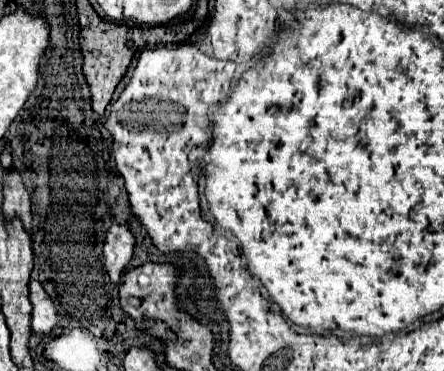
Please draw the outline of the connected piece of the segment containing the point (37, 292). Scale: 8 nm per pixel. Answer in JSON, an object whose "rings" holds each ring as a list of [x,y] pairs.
{"rings":[[[30,281],[30,303],[32,303],[32,333],[50,333],[58,323],[56,307],[50,295],[44,291],[40,281]]]}

